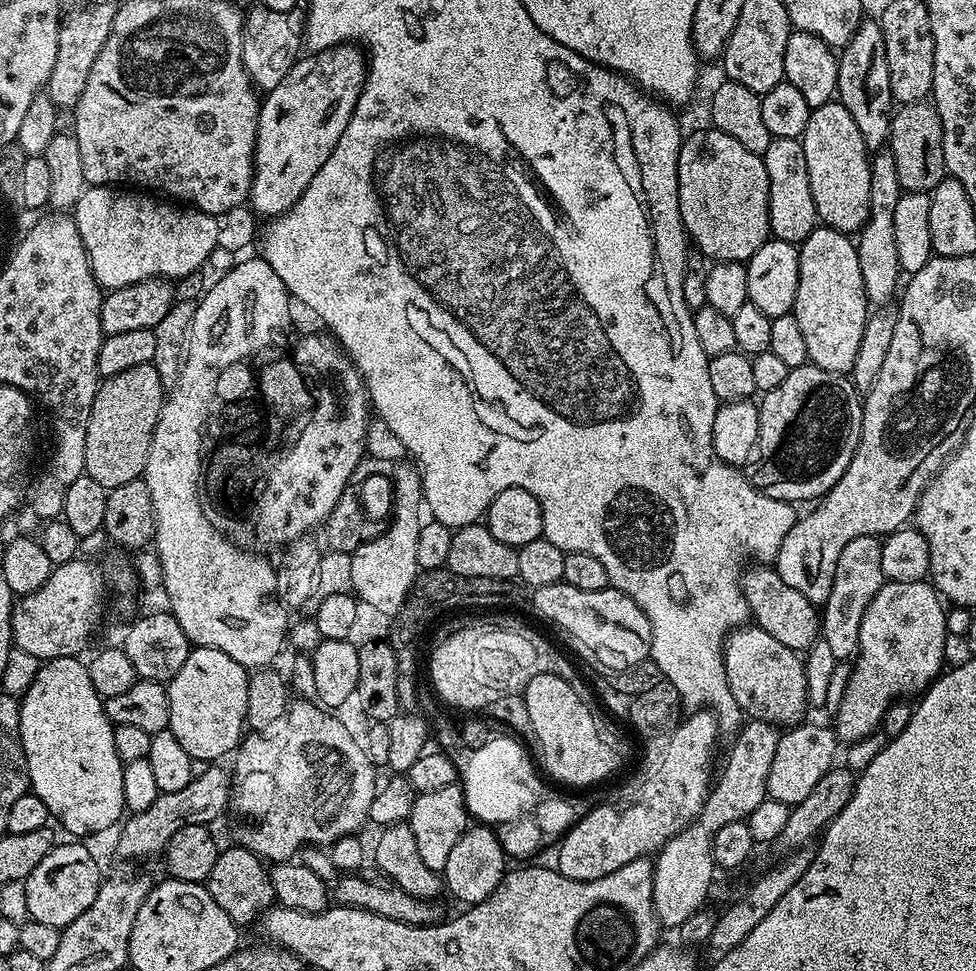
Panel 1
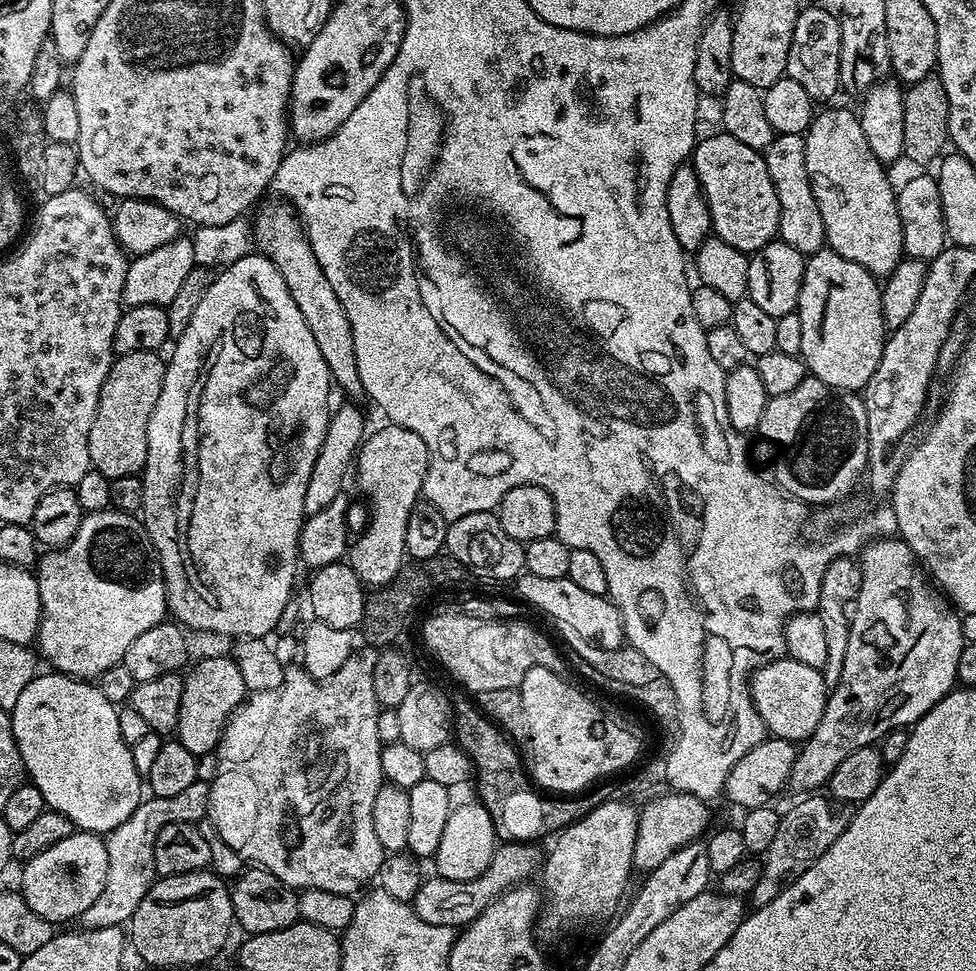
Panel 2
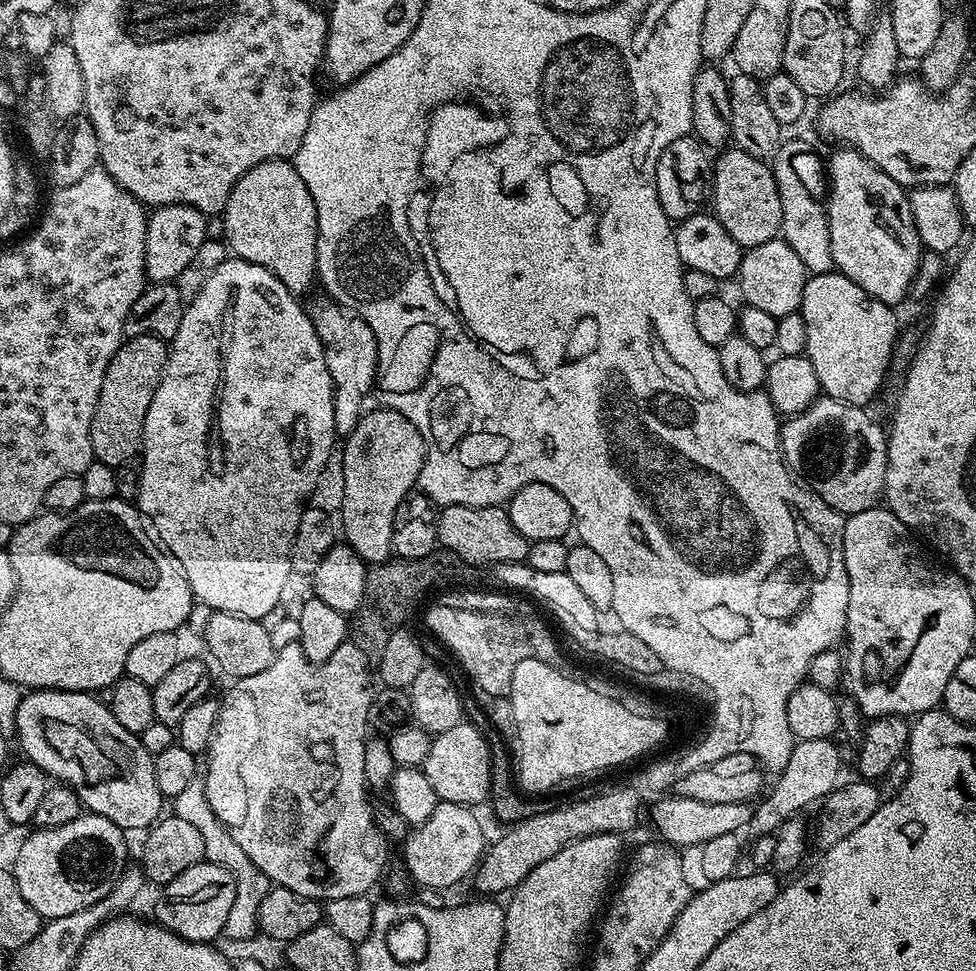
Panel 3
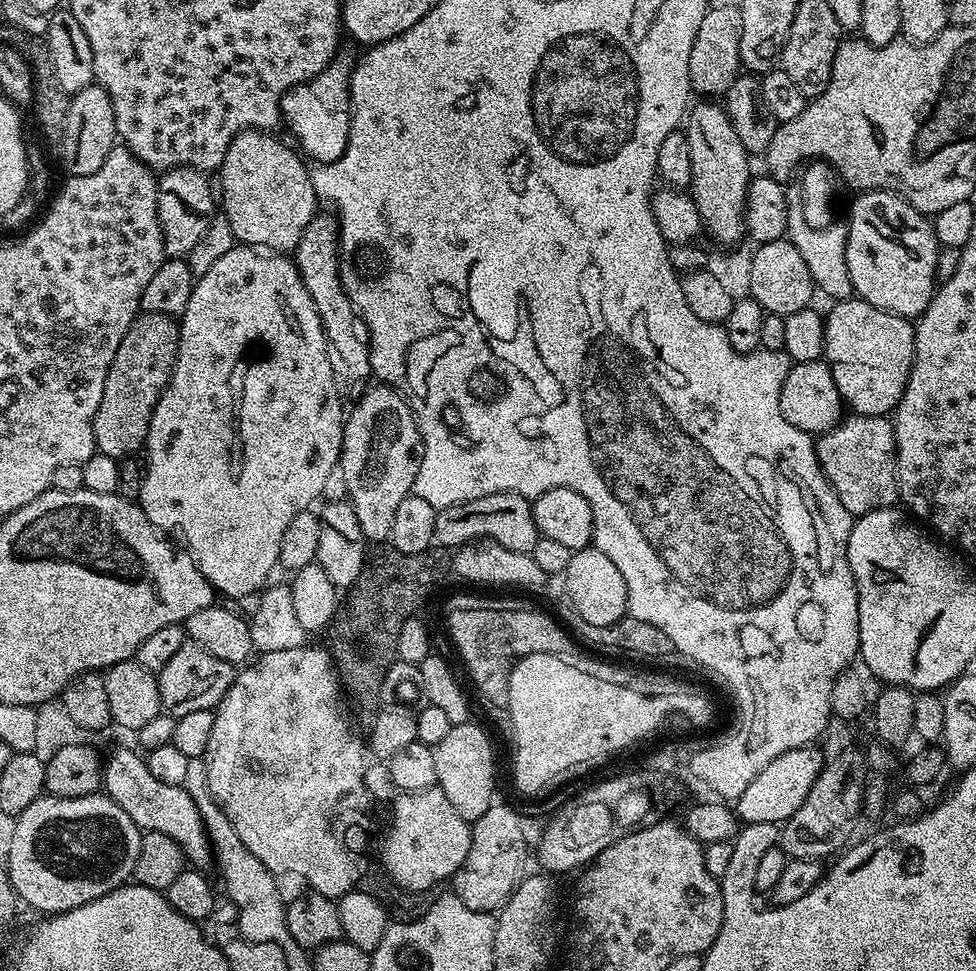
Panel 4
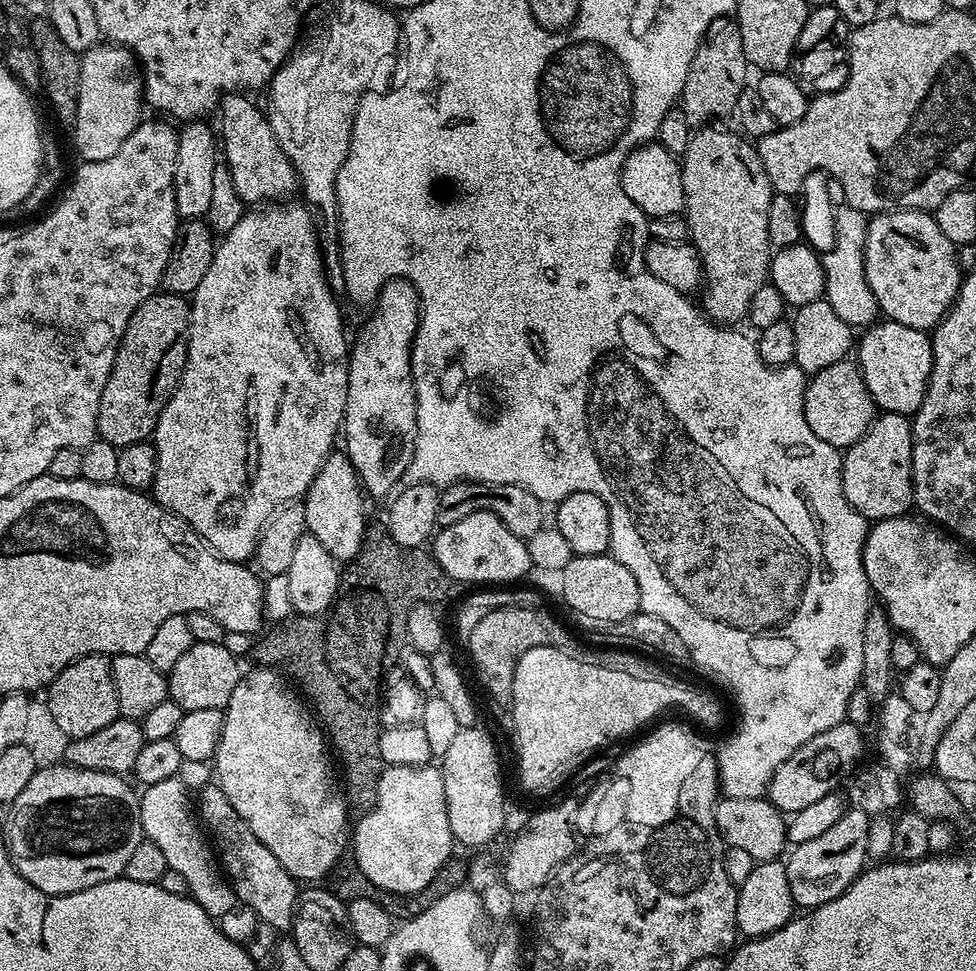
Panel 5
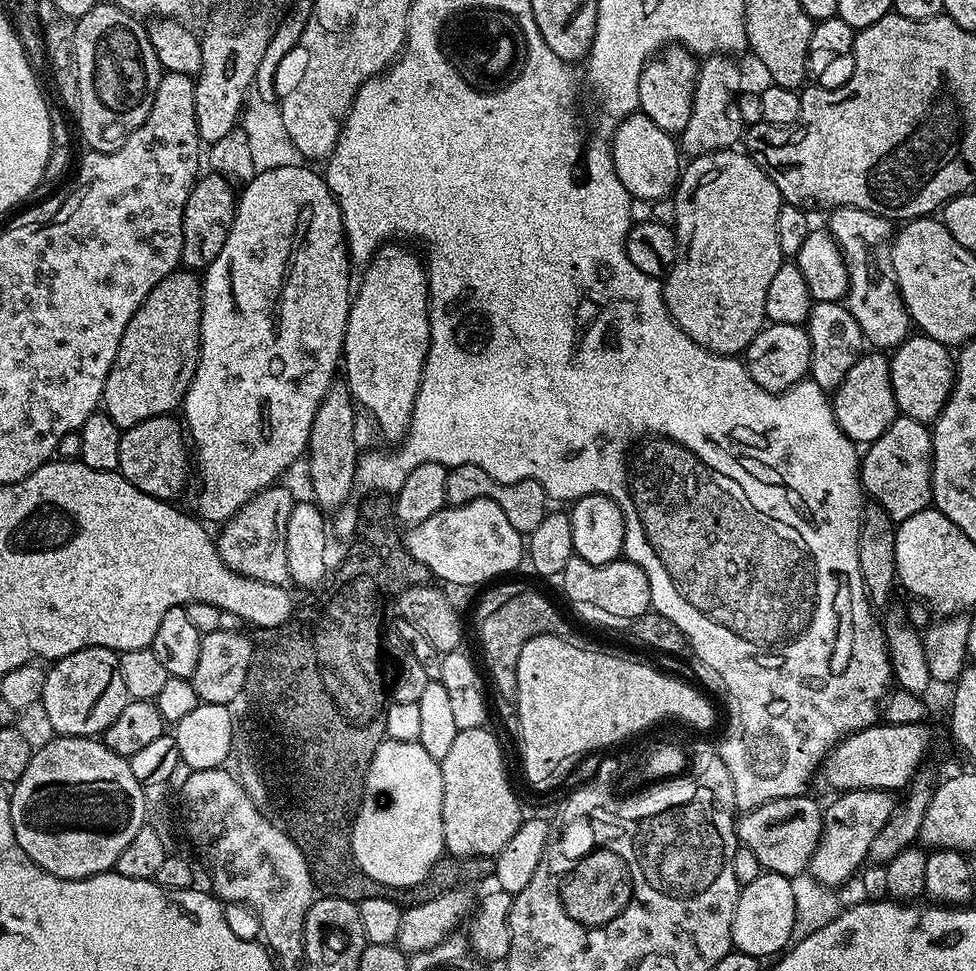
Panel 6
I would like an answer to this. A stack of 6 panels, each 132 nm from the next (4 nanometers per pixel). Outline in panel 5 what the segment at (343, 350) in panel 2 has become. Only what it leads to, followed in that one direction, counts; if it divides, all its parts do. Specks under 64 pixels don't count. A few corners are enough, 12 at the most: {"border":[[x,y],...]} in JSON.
{"border":[[221,96],[222,156],[246,204],[299,185],[267,113]]}

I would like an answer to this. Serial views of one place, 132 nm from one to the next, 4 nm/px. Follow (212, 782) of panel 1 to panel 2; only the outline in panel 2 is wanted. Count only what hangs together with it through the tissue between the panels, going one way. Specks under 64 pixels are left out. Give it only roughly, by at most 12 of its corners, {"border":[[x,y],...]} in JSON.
{"border":[[209,781],[152,796],[104,840],[106,886],[79,927],[131,921],[162,826],[203,821]]}

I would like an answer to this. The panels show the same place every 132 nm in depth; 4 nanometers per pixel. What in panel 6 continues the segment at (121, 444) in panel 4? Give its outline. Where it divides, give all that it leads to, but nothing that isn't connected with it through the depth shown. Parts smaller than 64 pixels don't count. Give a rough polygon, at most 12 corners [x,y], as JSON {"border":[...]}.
{"border":[[177,270],[130,318],[102,397],[121,430],[183,405],[201,277]]}

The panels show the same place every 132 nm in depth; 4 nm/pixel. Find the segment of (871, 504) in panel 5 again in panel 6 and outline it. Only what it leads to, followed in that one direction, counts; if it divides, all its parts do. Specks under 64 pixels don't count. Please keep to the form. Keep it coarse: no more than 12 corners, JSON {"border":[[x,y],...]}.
{"border":[[903,414],[860,483],[897,522],[932,504],[932,433]]}

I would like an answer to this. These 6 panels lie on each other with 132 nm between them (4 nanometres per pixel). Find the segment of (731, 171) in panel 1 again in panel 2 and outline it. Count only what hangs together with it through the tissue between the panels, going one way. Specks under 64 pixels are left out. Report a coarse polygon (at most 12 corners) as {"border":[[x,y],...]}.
{"border":[[729,132],[692,169],[715,239],[751,254],[778,236],[763,155]]}

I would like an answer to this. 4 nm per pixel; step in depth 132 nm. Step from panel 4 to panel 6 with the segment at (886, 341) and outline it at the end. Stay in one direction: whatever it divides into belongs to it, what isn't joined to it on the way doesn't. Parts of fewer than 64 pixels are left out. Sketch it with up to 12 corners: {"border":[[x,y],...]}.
{"border":[[912,334],[891,353],[897,409],[936,421],[956,381],[949,345]]}

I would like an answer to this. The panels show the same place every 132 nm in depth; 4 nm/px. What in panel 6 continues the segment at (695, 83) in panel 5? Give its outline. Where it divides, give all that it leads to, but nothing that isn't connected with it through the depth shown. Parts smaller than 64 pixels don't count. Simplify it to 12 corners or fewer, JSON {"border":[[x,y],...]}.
{"border":[[731,55],[699,61],[685,157],[732,150],[746,125]]}

